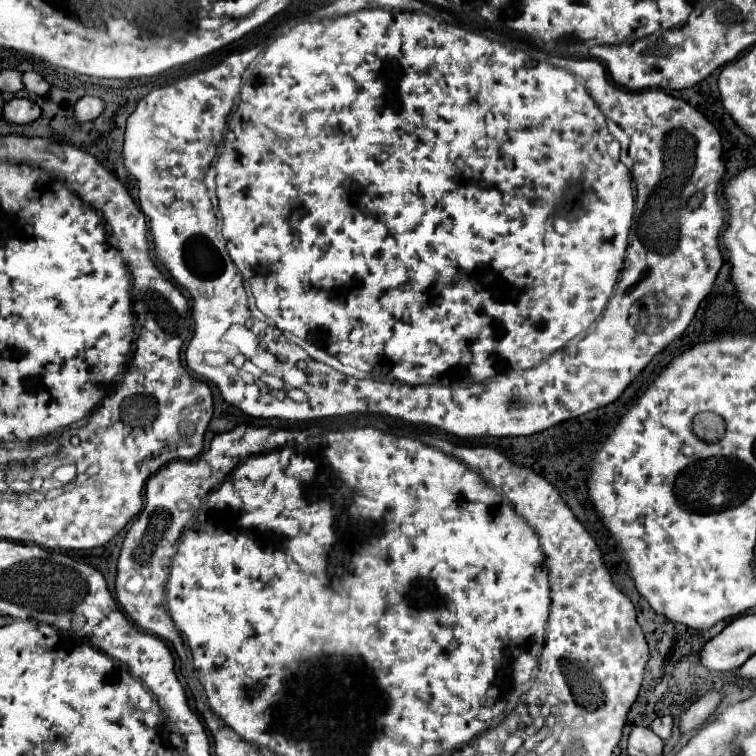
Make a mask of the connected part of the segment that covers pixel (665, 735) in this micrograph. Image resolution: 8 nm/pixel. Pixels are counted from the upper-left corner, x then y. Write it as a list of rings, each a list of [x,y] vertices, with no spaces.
[[[660,716],[660,718],[656,718],[656,720],[650,724],[650,730],[652,730],[656,736],[660,736],[662,740],[668,740],[668,738],[670,738],[672,728],[674,728],[672,716]]]

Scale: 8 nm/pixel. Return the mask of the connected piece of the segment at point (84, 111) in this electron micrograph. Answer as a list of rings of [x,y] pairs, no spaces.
[[[84,96],[74,104],[74,118],[78,122],[90,122],[96,120],[104,110],[104,102],[96,96]]]

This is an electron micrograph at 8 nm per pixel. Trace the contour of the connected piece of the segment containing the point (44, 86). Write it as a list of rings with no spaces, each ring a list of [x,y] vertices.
[[[26,72],[24,76],[22,76],[22,84],[24,84],[24,88],[28,90],[28,92],[32,92],[32,94],[46,94],[48,92],[48,82],[42,78],[42,76],[38,76],[36,72]]]

